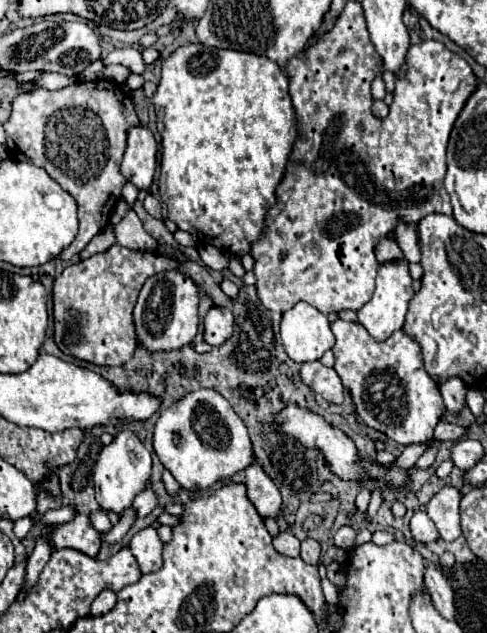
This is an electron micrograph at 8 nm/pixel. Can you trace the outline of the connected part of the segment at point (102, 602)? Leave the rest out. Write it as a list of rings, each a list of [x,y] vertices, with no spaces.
[[[104,589],[104,591],[94,599],[90,613],[92,613],[92,615],[104,615],[104,613],[108,613],[114,605],[116,605],[116,593],[110,591],[110,589]]]

